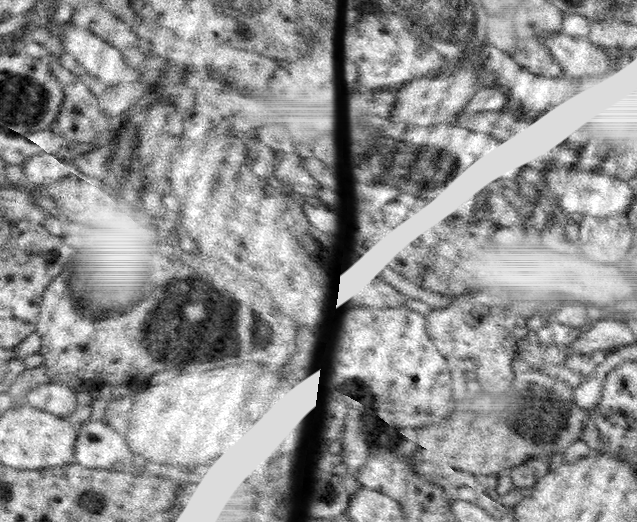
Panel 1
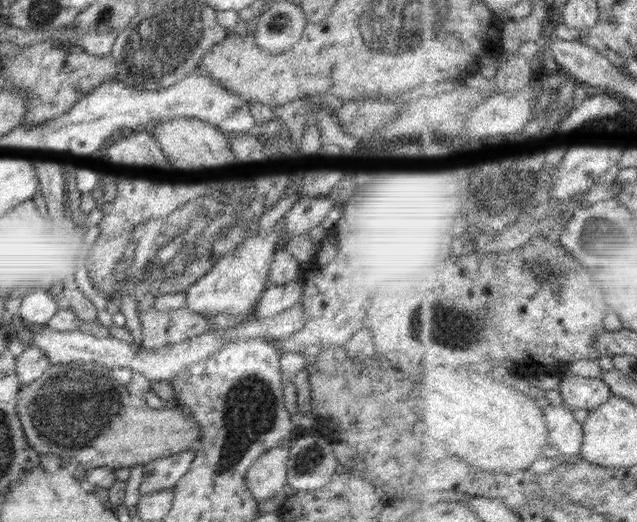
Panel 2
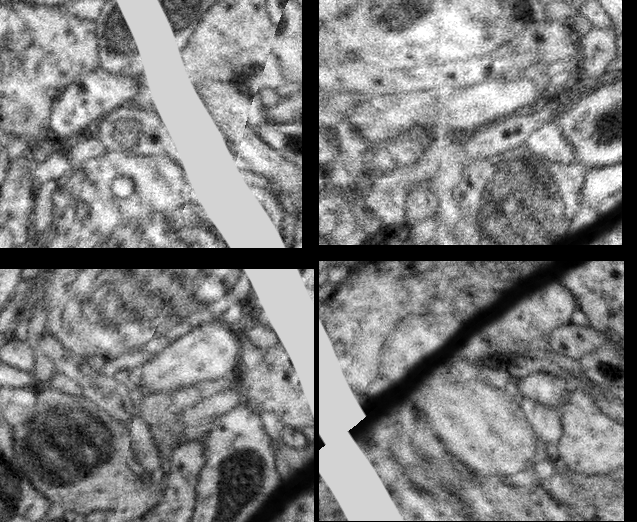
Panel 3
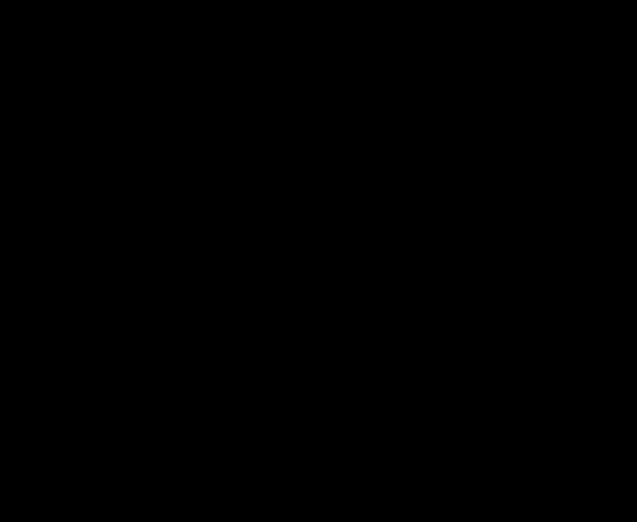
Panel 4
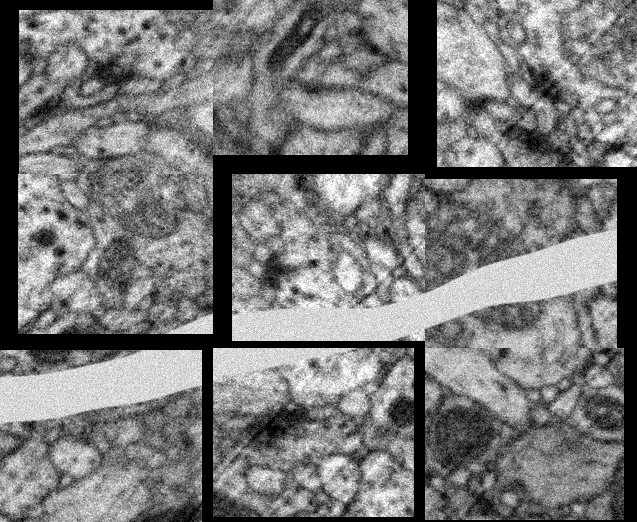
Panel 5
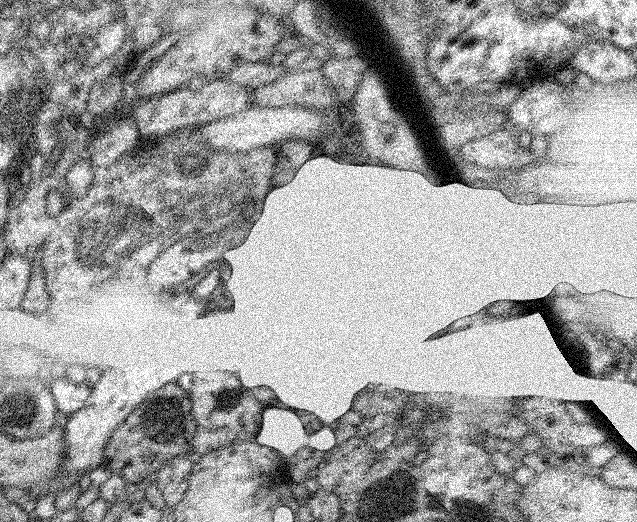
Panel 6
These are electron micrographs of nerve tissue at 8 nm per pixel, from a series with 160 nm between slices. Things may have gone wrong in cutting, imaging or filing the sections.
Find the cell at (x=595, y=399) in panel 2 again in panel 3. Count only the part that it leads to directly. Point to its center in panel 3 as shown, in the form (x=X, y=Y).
(x=547, y=389)

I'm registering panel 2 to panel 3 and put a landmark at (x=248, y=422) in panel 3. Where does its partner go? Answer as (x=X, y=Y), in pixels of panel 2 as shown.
(x=258, y=365)

